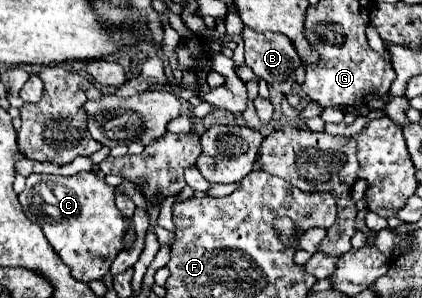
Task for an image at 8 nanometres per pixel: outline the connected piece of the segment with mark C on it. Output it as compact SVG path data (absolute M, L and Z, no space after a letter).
M78 172L68 178L32 174L26 178L26 188L18 198L24 214L42 228L52 248L80 282L106 276L118 252L126 248L124 236L128 232L128 222L114 204L114 188L92 172Z

